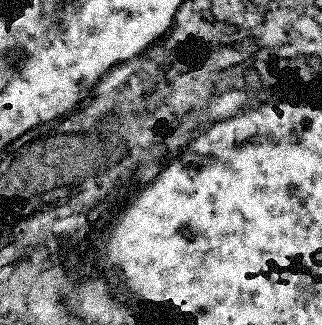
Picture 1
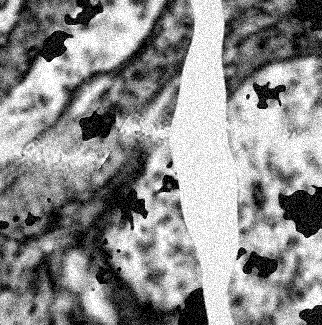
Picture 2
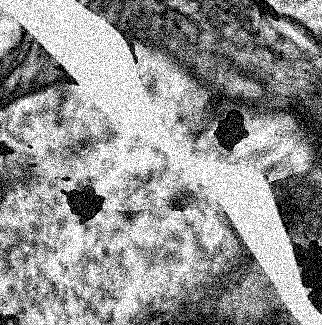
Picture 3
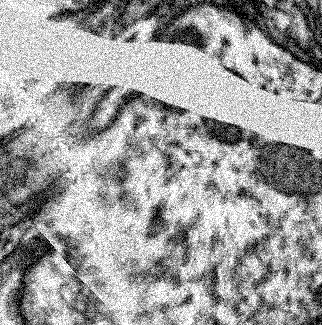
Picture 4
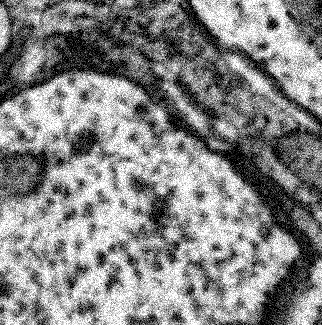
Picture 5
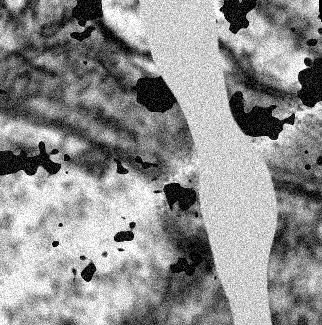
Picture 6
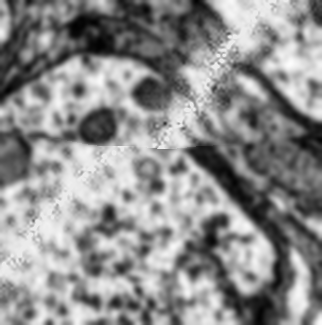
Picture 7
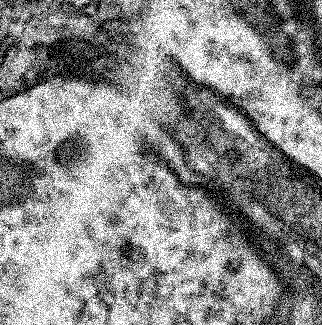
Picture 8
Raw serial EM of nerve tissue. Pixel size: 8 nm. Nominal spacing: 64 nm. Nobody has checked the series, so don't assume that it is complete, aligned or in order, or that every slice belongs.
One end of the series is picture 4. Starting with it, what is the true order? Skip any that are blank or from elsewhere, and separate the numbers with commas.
4, 7, 8, 5, 2, 3, 6, 1

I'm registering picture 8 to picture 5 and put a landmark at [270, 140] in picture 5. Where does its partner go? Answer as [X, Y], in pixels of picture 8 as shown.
[240, 176]

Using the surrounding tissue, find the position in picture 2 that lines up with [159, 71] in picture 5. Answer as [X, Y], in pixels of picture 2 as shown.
[228, 54]

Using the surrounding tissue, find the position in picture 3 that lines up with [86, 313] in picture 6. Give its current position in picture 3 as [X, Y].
[120, 287]

